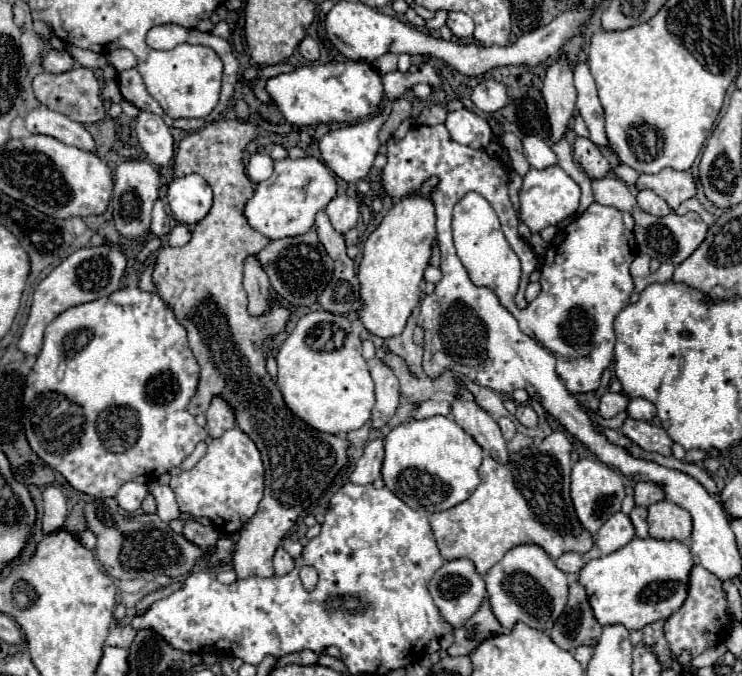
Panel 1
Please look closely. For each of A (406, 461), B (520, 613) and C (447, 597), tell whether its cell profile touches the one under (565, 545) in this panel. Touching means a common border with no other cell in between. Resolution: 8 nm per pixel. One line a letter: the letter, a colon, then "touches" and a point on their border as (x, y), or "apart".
A: touches (471, 494)
B: touches (518, 545)
C: touches (471, 561)

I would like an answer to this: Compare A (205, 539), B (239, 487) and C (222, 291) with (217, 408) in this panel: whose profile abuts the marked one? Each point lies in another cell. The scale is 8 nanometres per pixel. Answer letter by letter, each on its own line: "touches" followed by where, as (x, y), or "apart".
A: apart
B: touches (223, 433)
C: touches (227, 405)

